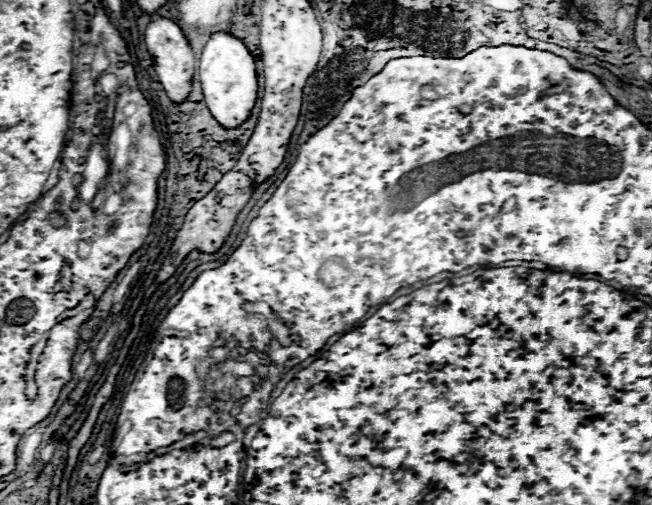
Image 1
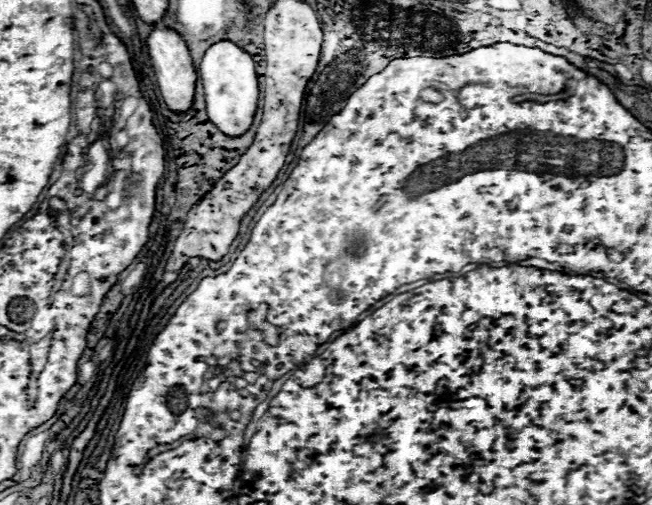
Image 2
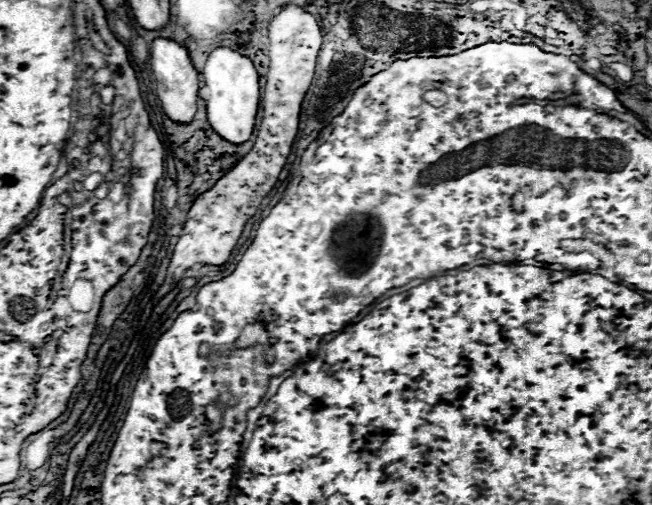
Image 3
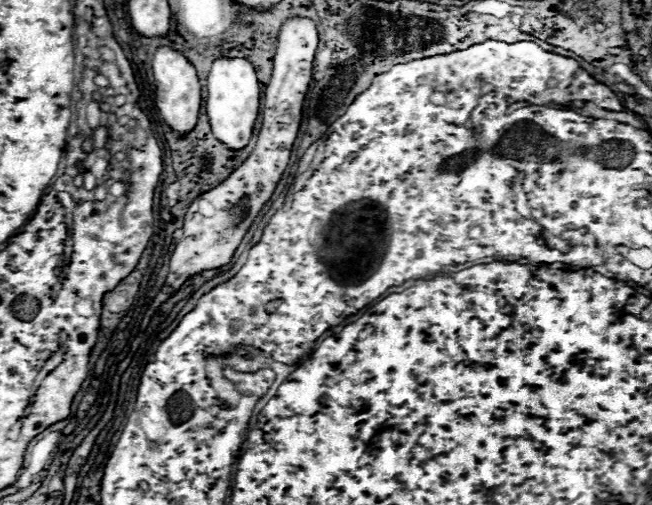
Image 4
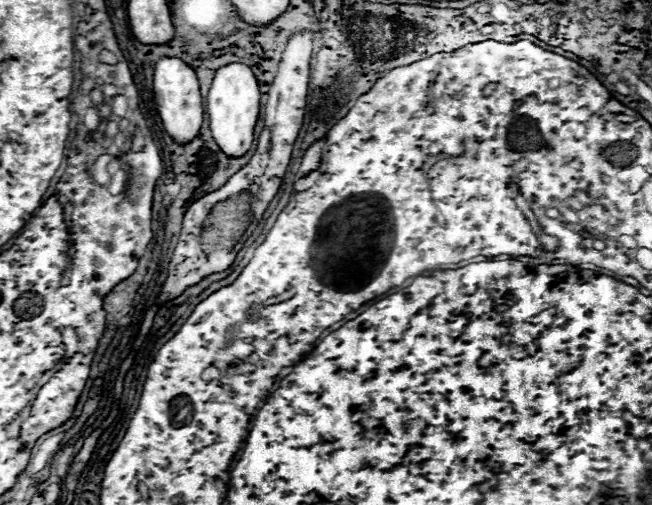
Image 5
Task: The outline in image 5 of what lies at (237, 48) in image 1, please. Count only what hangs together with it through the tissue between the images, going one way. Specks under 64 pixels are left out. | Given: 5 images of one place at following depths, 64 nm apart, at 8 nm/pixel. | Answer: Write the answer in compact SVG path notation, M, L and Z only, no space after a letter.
M234 62L216 70L206 96L206 112L210 118L212 136L228 156L242 156L246 150L250 150L254 142L254 126L260 114L260 86L250 66Z

